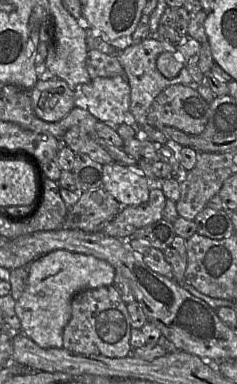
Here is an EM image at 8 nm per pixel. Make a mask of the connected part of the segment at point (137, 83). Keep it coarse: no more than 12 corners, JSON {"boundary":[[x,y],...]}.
{"boundary":[[148,37],[117,54],[131,88],[130,120],[147,123],[163,90],[194,85],[184,66],[167,79],[156,67],[177,46]]}

